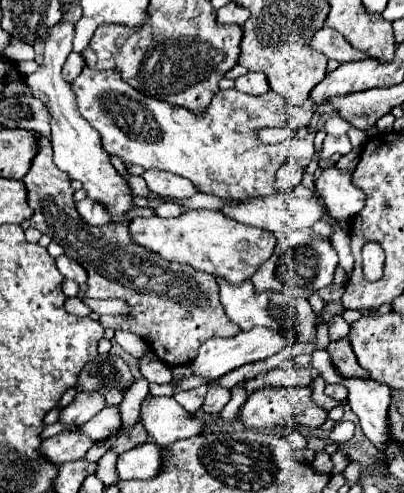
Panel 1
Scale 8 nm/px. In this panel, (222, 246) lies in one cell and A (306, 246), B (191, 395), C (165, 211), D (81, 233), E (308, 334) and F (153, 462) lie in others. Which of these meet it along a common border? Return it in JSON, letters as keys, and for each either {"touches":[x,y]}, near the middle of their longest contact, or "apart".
{"A":{"touches":[269,257]},"B":"apart","C":{"touches":[168,218]},"D":{"touches":[163,257]},"E":{"touches":[232,282]},"F":"apart"}

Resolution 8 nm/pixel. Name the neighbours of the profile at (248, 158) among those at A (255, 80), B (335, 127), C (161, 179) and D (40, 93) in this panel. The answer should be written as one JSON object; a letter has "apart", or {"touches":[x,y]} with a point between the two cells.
{"A":{"touches":[250,94]},"B":"apart","C":{"touches":[176,174]},"D":{"touches":[87,121]}}

